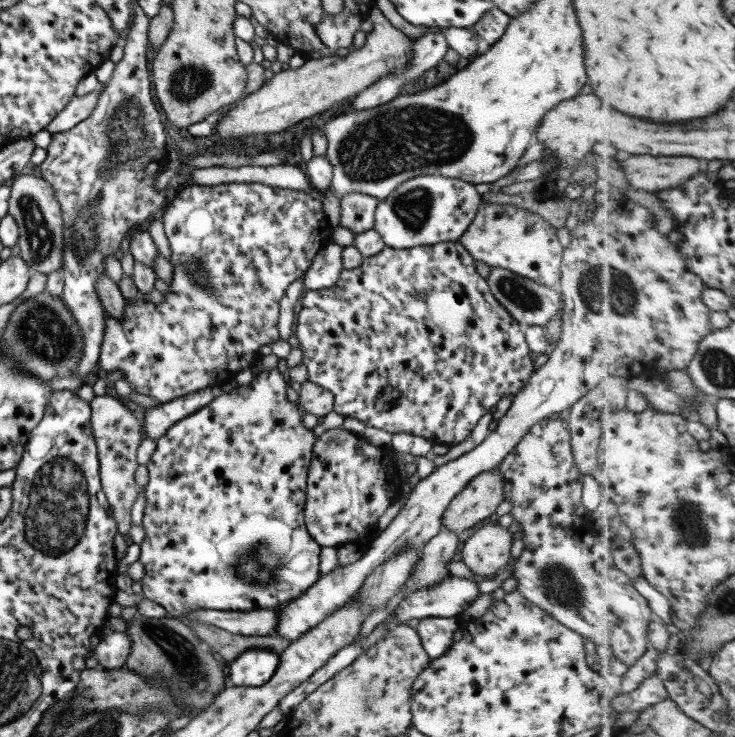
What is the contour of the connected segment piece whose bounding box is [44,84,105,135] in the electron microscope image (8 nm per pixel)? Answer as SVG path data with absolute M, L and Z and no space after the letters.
M101 84L97 90L85 94L85 96L73 96L67 104L60 110L51 122L44 127L50 135L57 134L57 132L65 132L69 128L73 128L75 124L85 120L87 115L95 108L97 103L97 95L101 93L105 85Z

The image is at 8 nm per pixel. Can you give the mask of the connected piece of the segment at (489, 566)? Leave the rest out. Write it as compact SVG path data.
M497 523L483 525L463 542L460 560L471 570L473 578L492 578L509 560L509 548L513 540L513 533L507 527Z

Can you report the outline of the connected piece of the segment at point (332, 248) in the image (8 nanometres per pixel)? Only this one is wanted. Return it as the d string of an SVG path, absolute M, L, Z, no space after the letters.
M333 243L319 251L311 261L310 268L300 277L302 288L309 291L333 287L341 275L341 270L344 270L341 252L342 248Z

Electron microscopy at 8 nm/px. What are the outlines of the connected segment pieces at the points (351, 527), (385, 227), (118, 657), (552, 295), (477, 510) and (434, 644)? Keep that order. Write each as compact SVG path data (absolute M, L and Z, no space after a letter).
M343 427L331 428L316 437L306 474L303 508L305 528L320 546L357 544L370 546L373 524L400 497L400 482L395 463L388 463L389 450L376 447L365 437Z
M415 176L395 186L389 196L377 202L372 229L379 234L384 247L407 249L454 242L473 221L481 195L467 181L445 176Z
M111 631L103 638L94 640L90 656L99 661L103 669L120 667L127 662L129 637L127 633Z
M501 268L491 269L489 276L485 280L493 298L497 299L510 314L511 318L522 327L543 327L559 310L559 298L561 296L557 289L548 288L543 284L539 285L529 278L522 278Z
M497 467L489 469L489 471L481 472L475 475L468 484L459 493L457 493L445 506L443 514L441 514L441 531L453 531L457 535L471 526L475 526L477 522L481 522L490 514L495 512L495 508L503 502L504 480L499 477Z
M458 616L451 618L423 618L418 619L415 628L420 638L421 646L430 660L445 654L451 646L451 634L457 630L462 622Z

